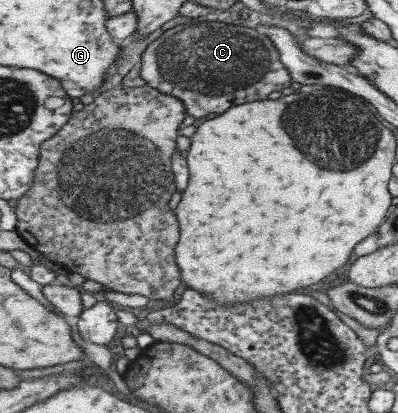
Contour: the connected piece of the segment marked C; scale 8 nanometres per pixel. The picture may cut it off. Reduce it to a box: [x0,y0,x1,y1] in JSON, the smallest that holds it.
[139,21,293,118]

